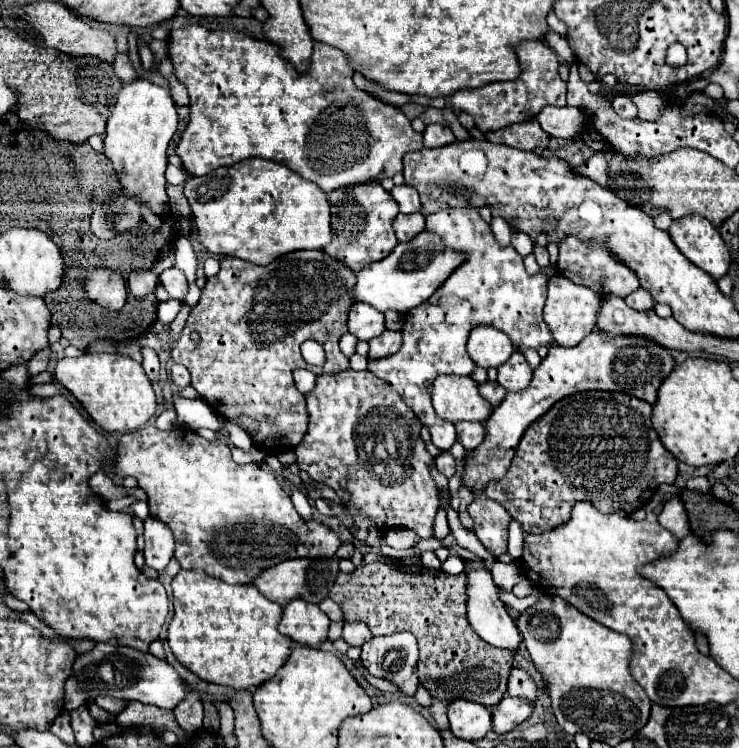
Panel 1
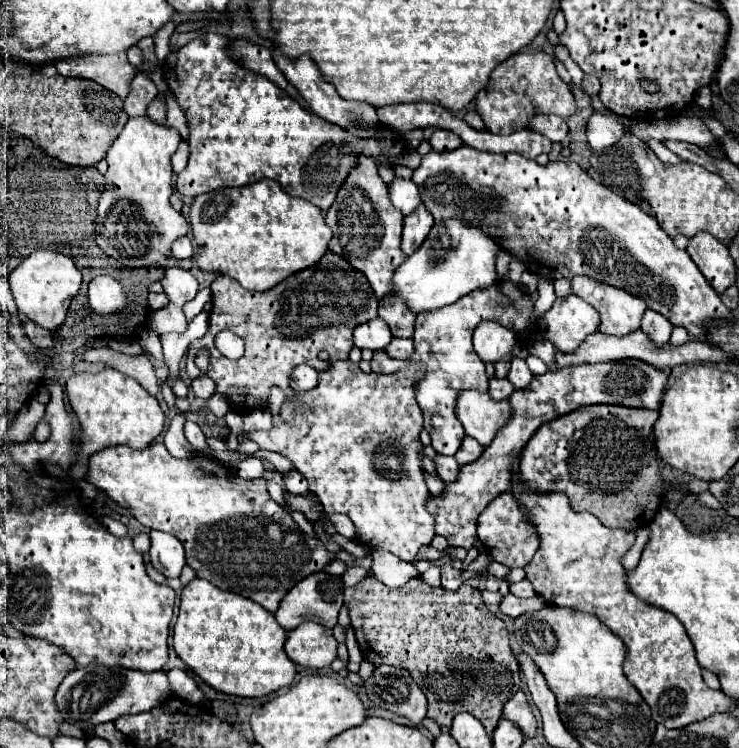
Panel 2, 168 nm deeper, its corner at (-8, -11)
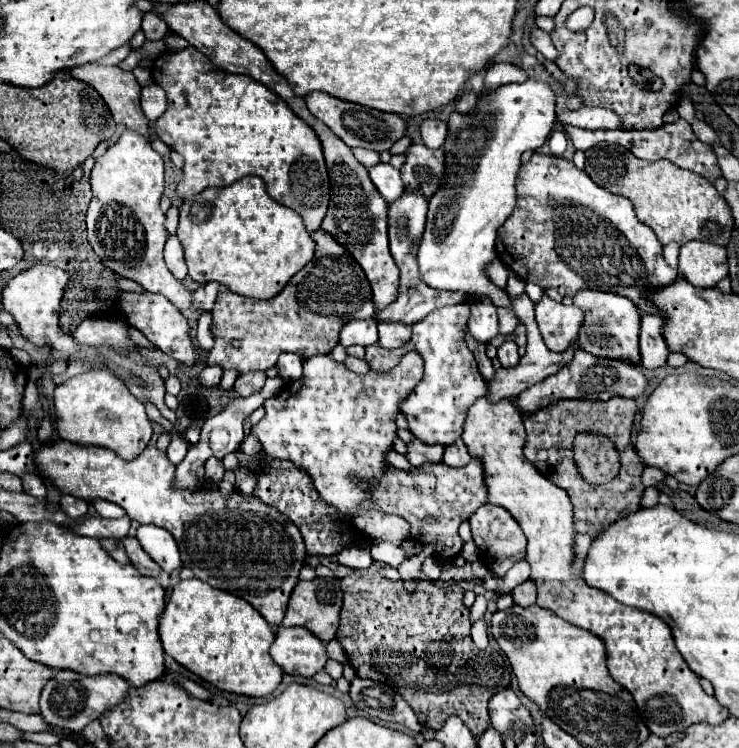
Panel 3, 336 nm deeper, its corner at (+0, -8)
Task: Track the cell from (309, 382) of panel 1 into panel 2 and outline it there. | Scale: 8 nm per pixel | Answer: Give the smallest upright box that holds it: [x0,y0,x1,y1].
[289,365,317,393]

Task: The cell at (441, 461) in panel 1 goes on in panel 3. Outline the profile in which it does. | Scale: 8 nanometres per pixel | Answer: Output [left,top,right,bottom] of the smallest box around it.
[407,440,443,468]

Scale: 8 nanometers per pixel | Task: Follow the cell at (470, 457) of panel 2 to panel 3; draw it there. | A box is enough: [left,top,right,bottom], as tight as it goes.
[443,438,471,466]

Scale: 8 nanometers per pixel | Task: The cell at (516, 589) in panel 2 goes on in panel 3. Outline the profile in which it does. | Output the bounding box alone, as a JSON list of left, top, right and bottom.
[511,580,537,608]

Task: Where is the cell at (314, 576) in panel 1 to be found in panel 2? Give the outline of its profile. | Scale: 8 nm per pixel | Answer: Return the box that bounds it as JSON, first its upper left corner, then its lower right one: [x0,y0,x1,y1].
[275,573,343,631]

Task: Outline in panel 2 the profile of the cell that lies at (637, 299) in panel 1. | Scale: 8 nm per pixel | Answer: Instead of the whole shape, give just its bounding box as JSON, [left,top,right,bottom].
[641,311,673,345]

